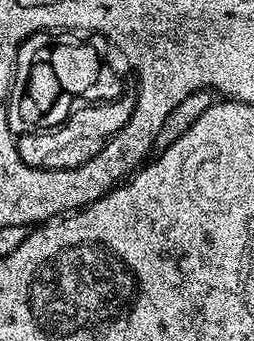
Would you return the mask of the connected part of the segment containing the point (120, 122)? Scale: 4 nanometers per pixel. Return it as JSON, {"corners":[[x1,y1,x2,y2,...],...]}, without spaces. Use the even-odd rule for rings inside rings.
{"corners":[[117,99,108,113,98,113,95,108,82,107,70,112,69,117,53,129,53,137,32,137,30,133,16,138,19,159,36,169,74,169,82,165,88,157,94,157,113,134,118,133,127,123,132,106,123,99],[78,112,78,113,77,113],[89,145,89,149,85,149]]}

